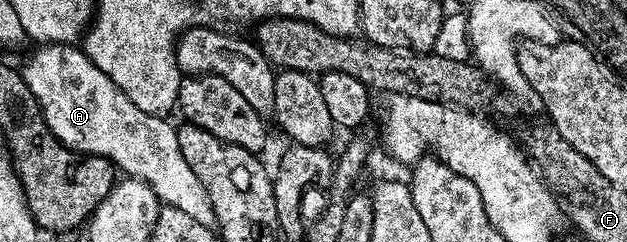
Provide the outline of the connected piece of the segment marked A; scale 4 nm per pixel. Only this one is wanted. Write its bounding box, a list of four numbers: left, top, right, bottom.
[20,42,215,226]

